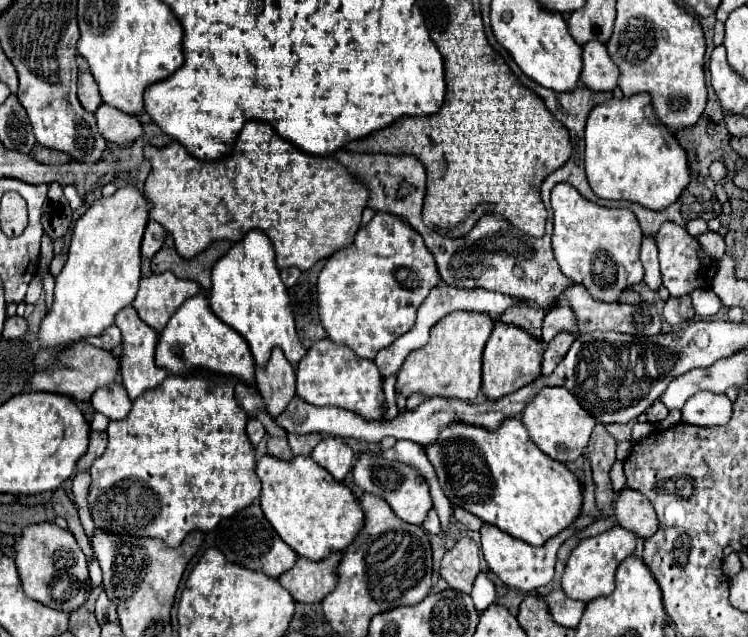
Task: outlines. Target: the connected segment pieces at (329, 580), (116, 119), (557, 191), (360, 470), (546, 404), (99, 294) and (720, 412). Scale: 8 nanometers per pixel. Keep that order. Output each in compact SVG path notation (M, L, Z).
M333 552L321 562L309 558L297 558L295 566L289 572L279 576L279 584L289 590L295 602L313 604L321 602L337 584L335 568L339 566L343 552Z
M101 104L97 108L95 120L103 138L113 144L127 144L127 142L137 140L143 134L141 122L135 116L119 112L117 108L109 104Z
M557 184L551 192L551 208L555 214L555 232L553 232L553 252L559 268L565 268L565 276L575 284L583 284L589 292L597 292L601 302L619 302L623 290L643 280L643 266L639 260L639 248L643 232L637 224L637 218L631 210L625 208L603 208L587 198L583 198L571 184Z
M361 452L357 458L357 464L353 468L353 474L355 474L355 484L363 492L371 492L371 494L377 494L383 500L387 500L387 504L393 508L393 512L409 524L423 524L429 510L433 508L433 498L431 498L427 480L421 476L419 470L415 470L413 466L409 466L405 462L397 464L397 462L385 460L377 454Z
M543 388L535 400L525 408L521 422L529 430L531 440L553 460L557 462L573 462L579 456L583 456L589 436L597 424L589 412L581 408L577 398L567 388Z
M133 186L119 188L113 196L101 196L95 200L89 210L77 220L73 228L73 238L69 246L69 258L63 272L55 278L55 300L53 310L41 320L39 342L41 346L63 346L79 342L85 336L99 336L107 326L113 324L115 314L129 306L137 294L141 278L141 240L149 220L151 202Z
M697 392L681 410L681 422L693 426L721 426L731 420L731 400L725 394Z

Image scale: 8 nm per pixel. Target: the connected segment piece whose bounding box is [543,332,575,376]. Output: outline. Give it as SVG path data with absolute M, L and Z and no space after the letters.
M561 332L557 334L557 338L553 338L547 346L545 346L545 354L543 354L543 376L549 376L555 366L565 358L565 352L571 348L575 336Z

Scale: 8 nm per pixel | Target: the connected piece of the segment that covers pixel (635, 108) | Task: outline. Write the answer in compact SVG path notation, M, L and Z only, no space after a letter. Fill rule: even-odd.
M649 94L609 100L591 110L585 128L585 170L599 198L629 200L649 210L663 210L687 188L687 154L675 136L655 118Z

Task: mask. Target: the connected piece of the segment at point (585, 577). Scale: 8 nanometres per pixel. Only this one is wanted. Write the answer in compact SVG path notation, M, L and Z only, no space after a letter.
M615 526L613 530L603 532L599 536L581 540L565 564L565 572L561 580L563 592L569 598L581 600L581 602L589 602L599 596L609 596L609 592L613 592L615 588L615 570L627 556L633 554L635 542L637 542L637 536L621 526Z

